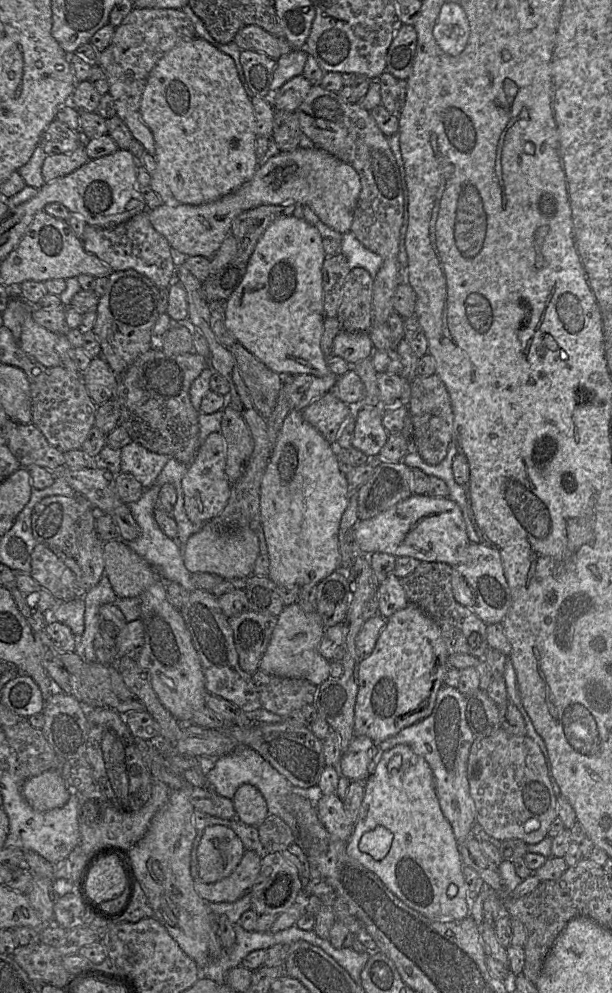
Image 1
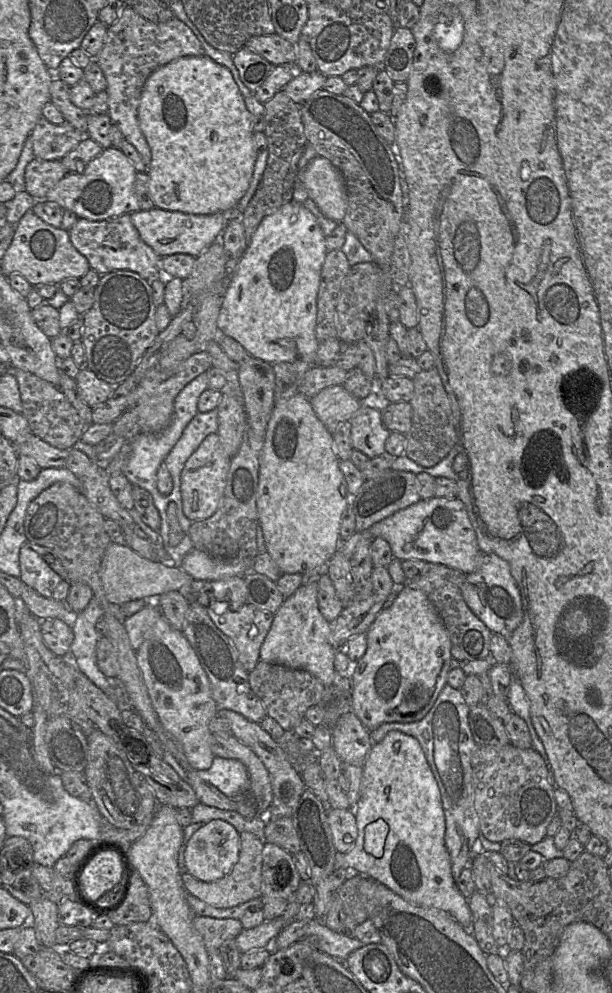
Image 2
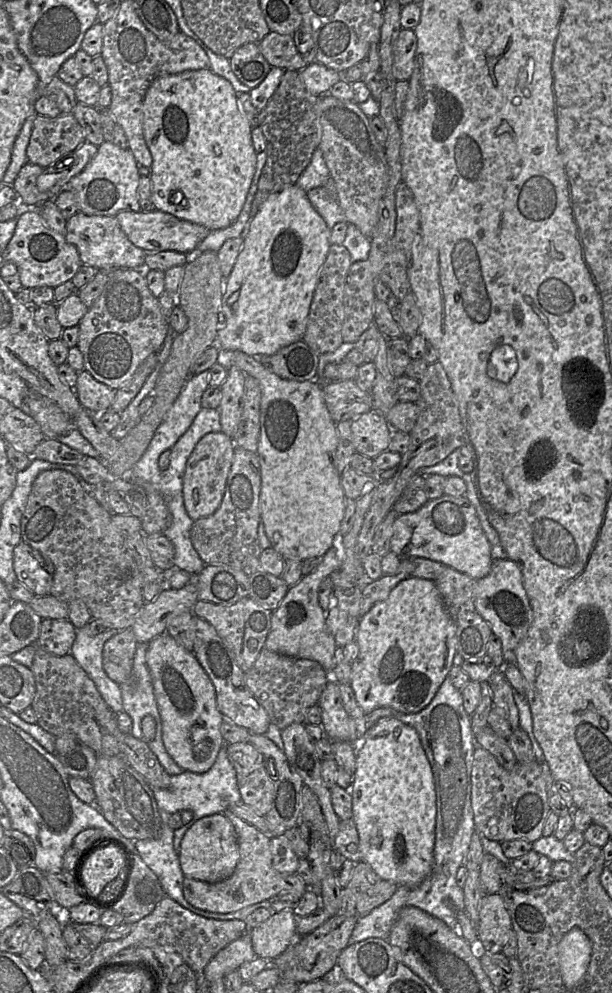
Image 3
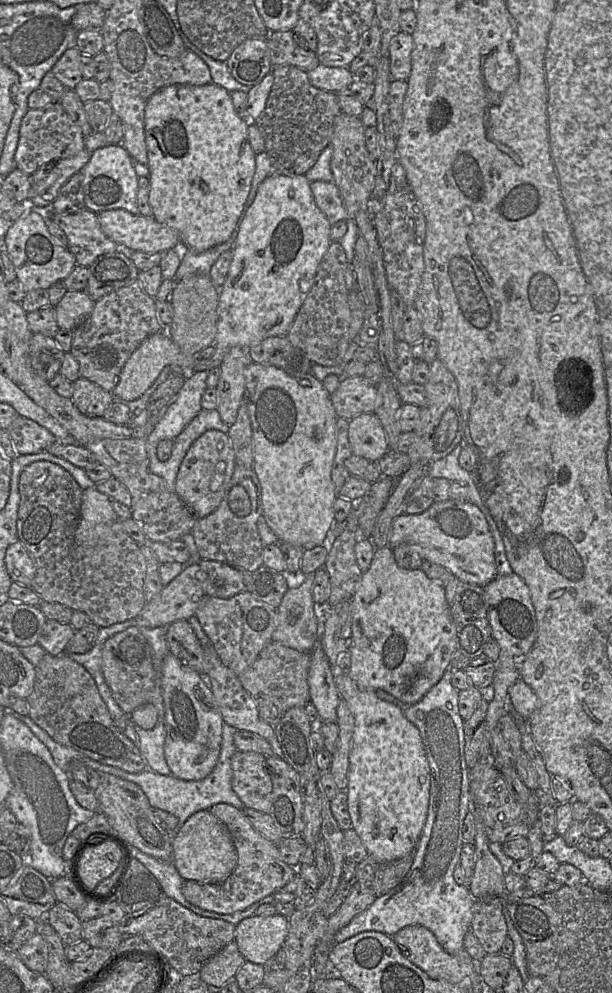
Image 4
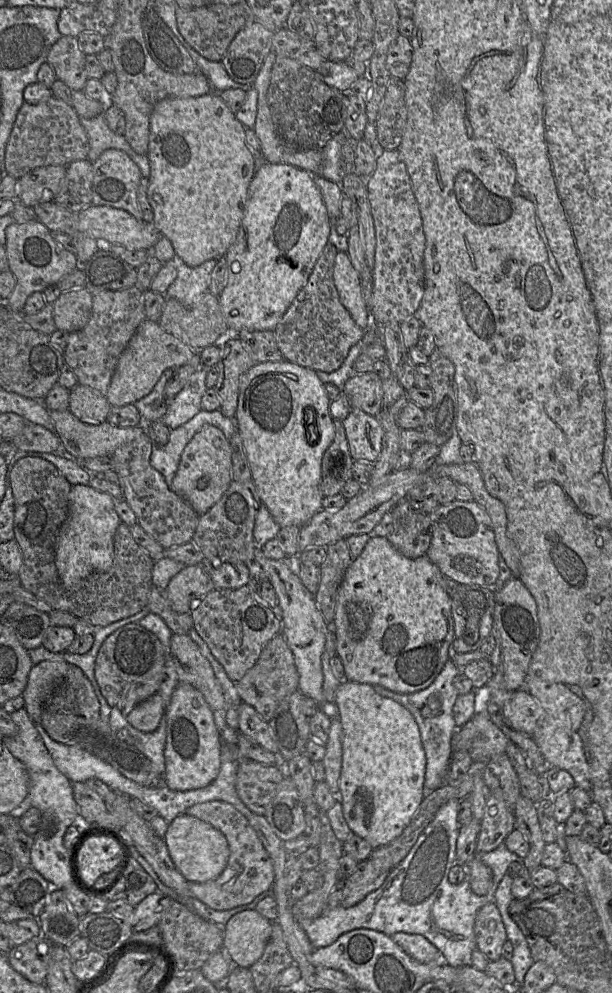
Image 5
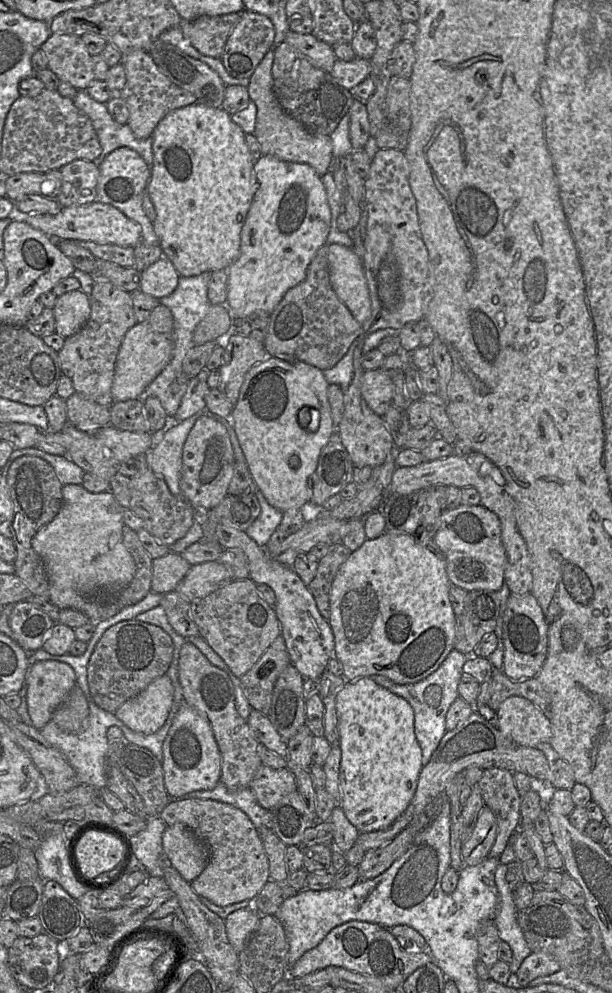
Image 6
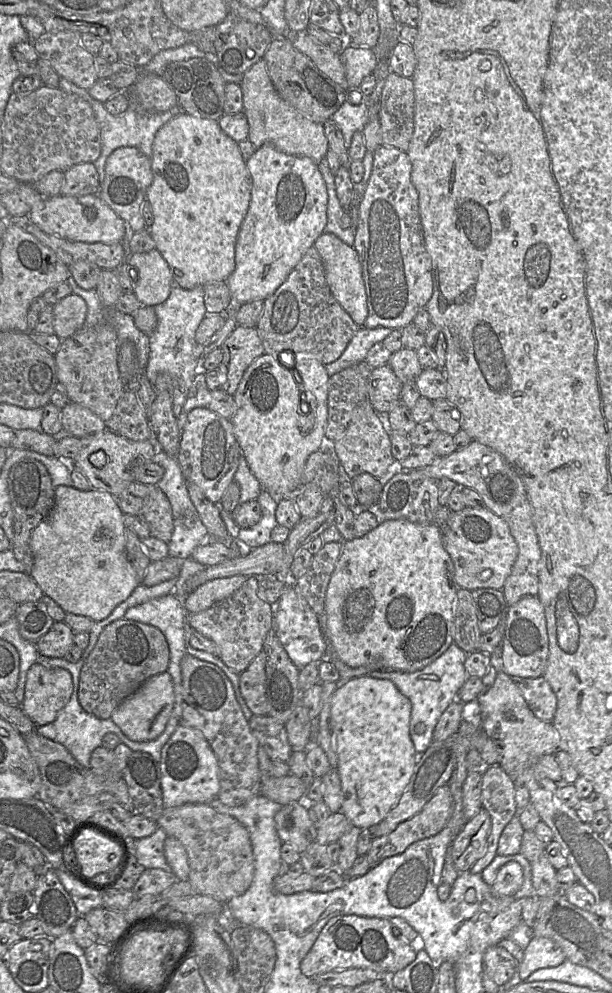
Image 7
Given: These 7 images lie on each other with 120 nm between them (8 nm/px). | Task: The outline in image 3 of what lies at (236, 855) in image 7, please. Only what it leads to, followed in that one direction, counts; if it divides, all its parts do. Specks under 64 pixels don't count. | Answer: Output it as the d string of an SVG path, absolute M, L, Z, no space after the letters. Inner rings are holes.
M229 809L225 810L223 814L234 826L238 838L240 859L233 874L220 882L207 883L184 877L183 894L192 906L209 912L229 913L268 900L280 892L296 893L298 896L302 896L309 889L297 873L283 874L274 869L268 835L236 816Z

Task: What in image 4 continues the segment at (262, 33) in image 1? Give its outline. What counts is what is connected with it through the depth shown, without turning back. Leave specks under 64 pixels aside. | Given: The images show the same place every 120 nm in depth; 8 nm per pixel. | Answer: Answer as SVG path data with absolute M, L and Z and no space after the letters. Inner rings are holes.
M293 31L270 32L267 45L272 66L292 65L309 72L320 64L316 52L296 43Z

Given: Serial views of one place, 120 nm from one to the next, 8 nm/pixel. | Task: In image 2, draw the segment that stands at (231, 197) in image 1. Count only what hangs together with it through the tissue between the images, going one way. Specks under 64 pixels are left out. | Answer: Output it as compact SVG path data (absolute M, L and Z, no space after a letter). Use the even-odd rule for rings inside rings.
M317 155L297 172L297 182L307 191L324 216L341 223L347 209L347 193L341 172ZM156 206L150 210L133 212L130 217L141 239L161 257L172 254L200 256L211 244L220 239L222 232L230 222L224 212L197 215L164 210Z

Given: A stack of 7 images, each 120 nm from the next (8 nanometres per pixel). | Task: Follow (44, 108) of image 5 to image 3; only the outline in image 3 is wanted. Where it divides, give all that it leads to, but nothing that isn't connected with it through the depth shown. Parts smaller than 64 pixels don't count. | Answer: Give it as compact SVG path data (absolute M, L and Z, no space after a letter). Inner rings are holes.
M61 113L57 117L37 115L26 150L28 162L46 168L80 147L85 141L84 130L73 113Z

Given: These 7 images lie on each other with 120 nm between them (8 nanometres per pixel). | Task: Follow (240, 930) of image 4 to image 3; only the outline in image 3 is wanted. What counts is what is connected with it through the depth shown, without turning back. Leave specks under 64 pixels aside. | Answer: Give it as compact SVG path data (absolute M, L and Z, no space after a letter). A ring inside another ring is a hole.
M291 910L271 915L250 930L252 947L260 958L274 959L297 938L297 918Z

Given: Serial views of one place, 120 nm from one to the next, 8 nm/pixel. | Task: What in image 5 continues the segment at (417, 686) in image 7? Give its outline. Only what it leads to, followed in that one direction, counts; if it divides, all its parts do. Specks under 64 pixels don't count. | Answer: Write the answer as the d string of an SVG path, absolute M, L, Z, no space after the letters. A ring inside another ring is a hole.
M449 659L435 680L427 688L410 694L400 694L381 685L374 685L374 690L381 696L390 698L407 708L419 727L422 745L426 755L425 795L440 788L446 782L446 776L452 757L451 740L458 729L453 717L453 706L458 697L454 678L462 672L452 659Z

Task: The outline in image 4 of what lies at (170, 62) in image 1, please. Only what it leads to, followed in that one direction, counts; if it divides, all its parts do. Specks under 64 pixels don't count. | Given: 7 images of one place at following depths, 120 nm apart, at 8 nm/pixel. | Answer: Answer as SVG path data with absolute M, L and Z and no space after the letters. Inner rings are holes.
M212 82L200 86L169 85L147 101L145 140L153 217L176 230L181 243L192 252L204 252L229 240L243 213L256 170L256 155L248 139L250 123L254 122L236 111L231 92Z

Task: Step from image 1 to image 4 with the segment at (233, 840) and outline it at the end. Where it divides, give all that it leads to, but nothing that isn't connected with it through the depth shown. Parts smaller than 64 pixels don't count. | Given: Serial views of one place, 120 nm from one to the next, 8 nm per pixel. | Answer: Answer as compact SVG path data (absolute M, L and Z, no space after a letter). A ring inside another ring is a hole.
M209 810L192 814L172 840L173 863L184 880L215 884L225 881L237 865L237 852L225 826Z

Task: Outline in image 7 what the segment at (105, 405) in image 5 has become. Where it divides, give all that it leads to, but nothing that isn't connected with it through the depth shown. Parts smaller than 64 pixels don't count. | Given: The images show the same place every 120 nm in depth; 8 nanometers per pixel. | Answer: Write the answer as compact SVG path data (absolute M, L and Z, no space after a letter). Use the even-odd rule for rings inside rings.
M69 402L61 409L63 433L78 438L100 434L107 429L106 422L90 409Z

